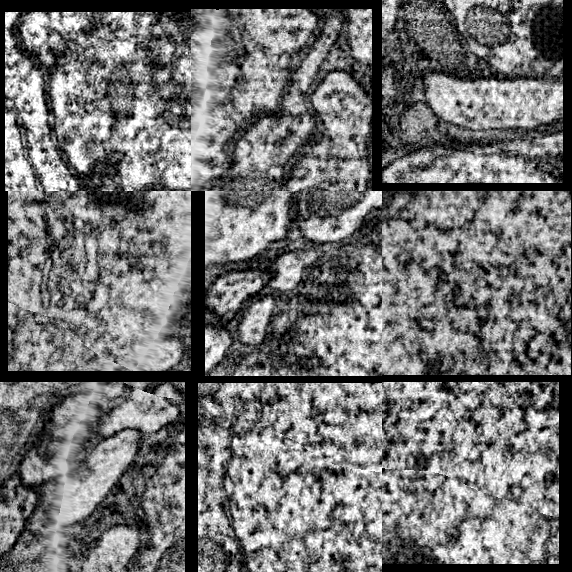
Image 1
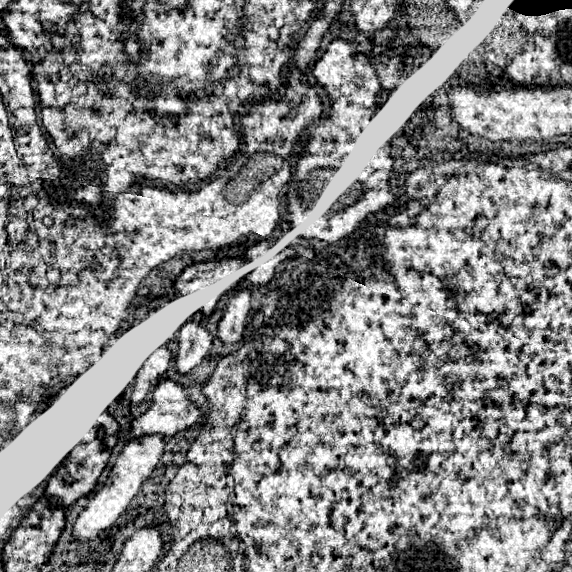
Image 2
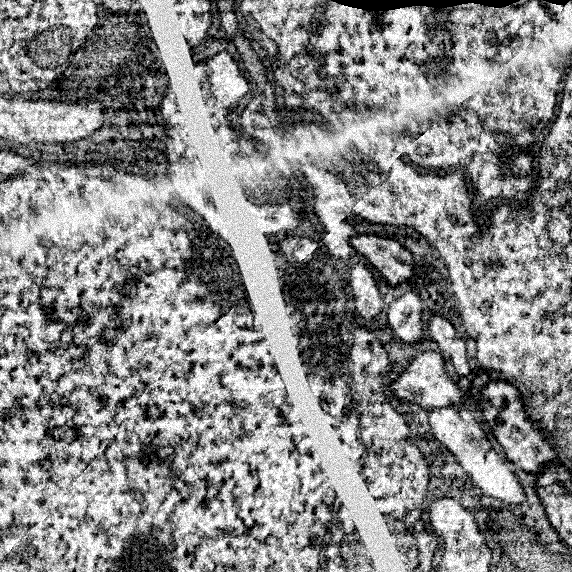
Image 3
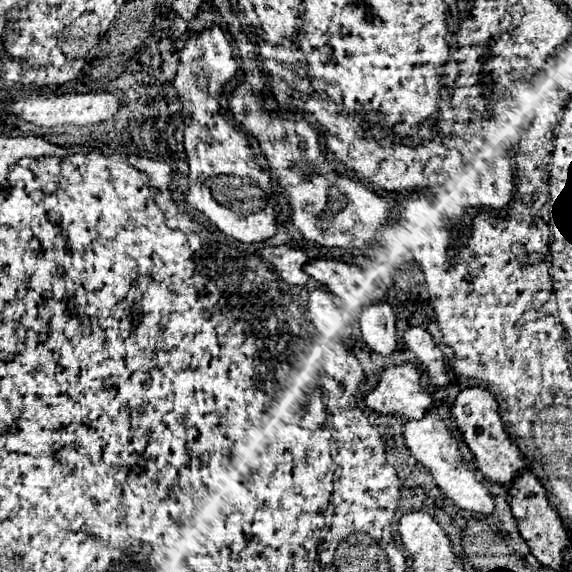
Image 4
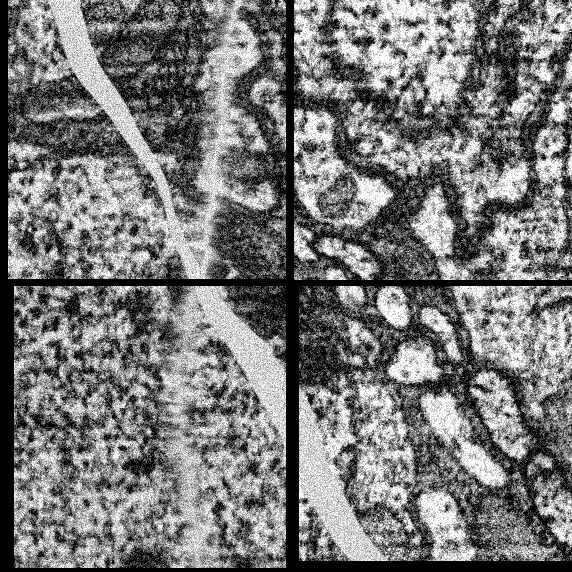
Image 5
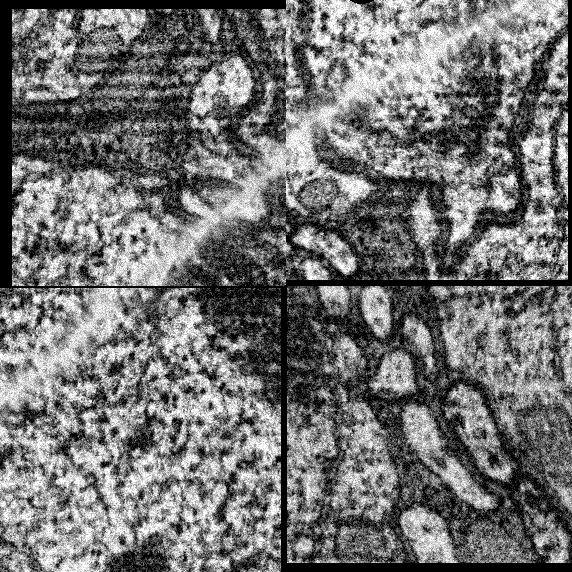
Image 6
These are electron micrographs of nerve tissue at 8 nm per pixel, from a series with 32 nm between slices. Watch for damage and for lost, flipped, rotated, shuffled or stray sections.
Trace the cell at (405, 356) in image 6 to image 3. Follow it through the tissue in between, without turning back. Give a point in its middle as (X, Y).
(424, 382)

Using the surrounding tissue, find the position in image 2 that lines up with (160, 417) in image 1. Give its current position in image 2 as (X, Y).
(179, 422)

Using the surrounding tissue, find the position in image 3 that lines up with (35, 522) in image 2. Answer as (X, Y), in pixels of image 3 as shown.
(570, 490)

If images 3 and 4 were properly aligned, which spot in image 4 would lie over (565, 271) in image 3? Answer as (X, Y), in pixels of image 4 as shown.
(544, 275)

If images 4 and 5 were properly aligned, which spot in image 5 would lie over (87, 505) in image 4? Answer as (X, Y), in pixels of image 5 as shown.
(99, 508)

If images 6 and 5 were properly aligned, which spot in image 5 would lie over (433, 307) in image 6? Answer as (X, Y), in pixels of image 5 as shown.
(449, 298)

